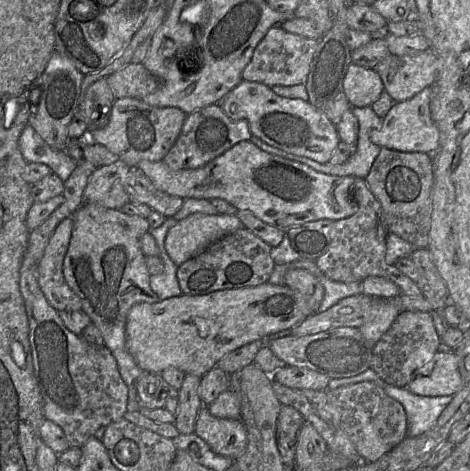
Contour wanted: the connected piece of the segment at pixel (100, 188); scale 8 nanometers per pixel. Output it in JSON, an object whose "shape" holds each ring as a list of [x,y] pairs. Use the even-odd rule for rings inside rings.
{"shape":[[[120,159],[98,167],[88,180],[84,191],[84,203],[106,208],[121,209],[130,201],[126,179],[130,166]]]}

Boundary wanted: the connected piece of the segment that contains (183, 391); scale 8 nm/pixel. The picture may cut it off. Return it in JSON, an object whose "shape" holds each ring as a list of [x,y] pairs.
{"shape":[[[186,374],[178,394],[178,407],[174,410],[176,420],[174,425],[181,434],[191,434],[195,431],[196,421],[203,402],[199,396],[201,378]]]}

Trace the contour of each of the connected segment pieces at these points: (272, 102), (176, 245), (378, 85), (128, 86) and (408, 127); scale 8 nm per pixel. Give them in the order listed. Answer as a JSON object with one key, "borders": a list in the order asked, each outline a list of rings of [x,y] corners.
{"borders":[[[[242,80],[222,98],[221,108],[230,119],[246,121],[252,136],[268,145],[321,164],[329,162],[340,142],[336,125],[323,112],[308,101],[281,97],[262,83]]],[[[194,213],[177,221],[168,230],[165,249],[171,260],[180,266],[241,227],[243,225],[235,214]]],[[[351,63],[343,80],[343,90],[352,107],[367,107],[379,98],[384,85],[375,69]]],[[[131,62],[125,68],[104,77],[118,98],[144,98],[153,93],[161,81],[152,76],[142,63]]],[[[429,86],[408,100],[396,102],[382,118],[381,127],[371,131],[371,142],[401,152],[436,153],[439,149],[439,130],[431,118],[431,93],[432,88]]]]}

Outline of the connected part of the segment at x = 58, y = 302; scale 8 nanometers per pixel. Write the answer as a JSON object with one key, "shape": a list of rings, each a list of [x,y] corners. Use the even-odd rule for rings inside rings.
{"shape":[[[67,217],[58,224],[38,265],[39,286],[49,304],[57,311],[82,309],[81,299],[66,283],[63,274],[73,224],[73,217]]]}

